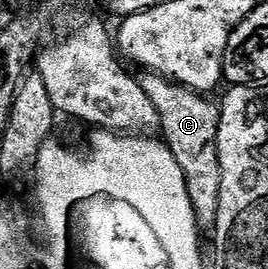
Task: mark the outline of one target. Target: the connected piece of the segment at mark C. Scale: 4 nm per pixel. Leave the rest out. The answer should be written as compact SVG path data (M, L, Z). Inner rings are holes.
M144 73L138 79L145 96L157 110L162 141L173 152L173 160L181 168L185 178L189 200L196 223L200 227L214 227L217 220L217 204L221 192L221 166L217 160L217 128L219 127L219 106L206 102L204 95L188 86L170 82L159 74Z

